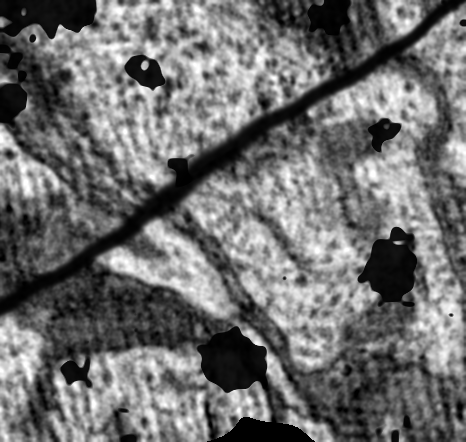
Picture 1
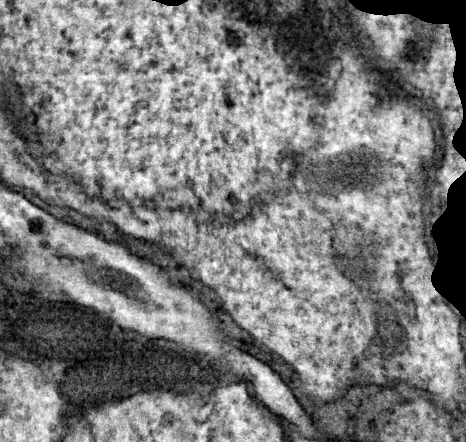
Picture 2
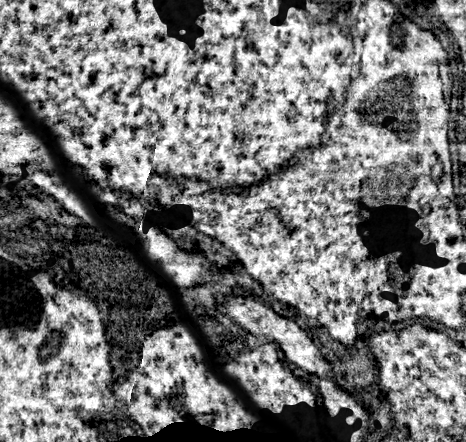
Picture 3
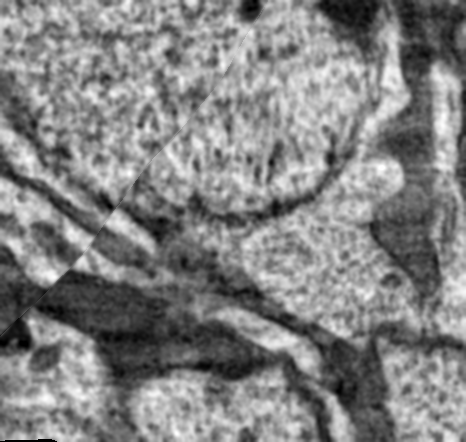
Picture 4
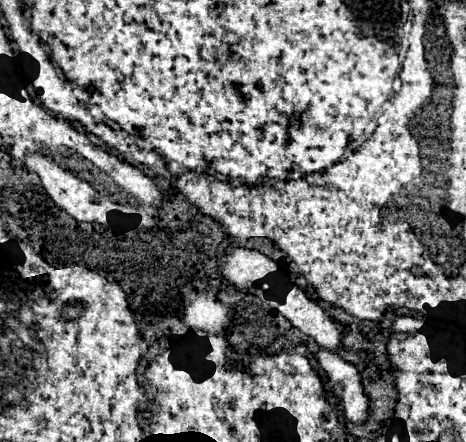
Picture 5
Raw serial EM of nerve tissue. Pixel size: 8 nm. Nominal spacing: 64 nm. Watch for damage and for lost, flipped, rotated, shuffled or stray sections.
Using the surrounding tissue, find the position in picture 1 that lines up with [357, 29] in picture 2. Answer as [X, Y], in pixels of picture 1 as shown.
[382, 20]

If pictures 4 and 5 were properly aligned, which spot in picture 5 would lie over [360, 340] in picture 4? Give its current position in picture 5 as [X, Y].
[383, 323]

